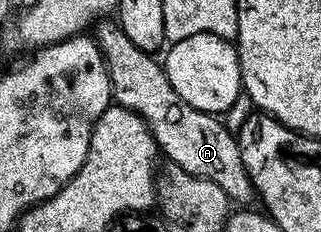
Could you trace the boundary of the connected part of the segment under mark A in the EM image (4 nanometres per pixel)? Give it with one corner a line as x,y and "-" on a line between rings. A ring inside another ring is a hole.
102,20
97,23
99,26
96,41
98,49
102,51
102,59
106,61
106,71
110,77
111,99
117,105
137,114
146,123
151,134
154,135
154,145
163,155
167,154
165,157
169,161
175,162
180,168
184,168
184,172
188,172
192,176
200,176
204,180
212,180
212,184
220,187
231,203
238,204
238,202
248,201
249,198
253,199
255,197
254,186
250,183
250,177
244,168
242,149
238,147
237,137
231,131
229,134
218,123
221,121
215,115
200,112
184,100
180,100
180,96
176,96
172,84
168,84
168,76
163,63
155,55
145,54
140,48
136,48
136,44
132,44
132,40
128,40
128,36
124,36
122,29
113,21
106,21
110,20

